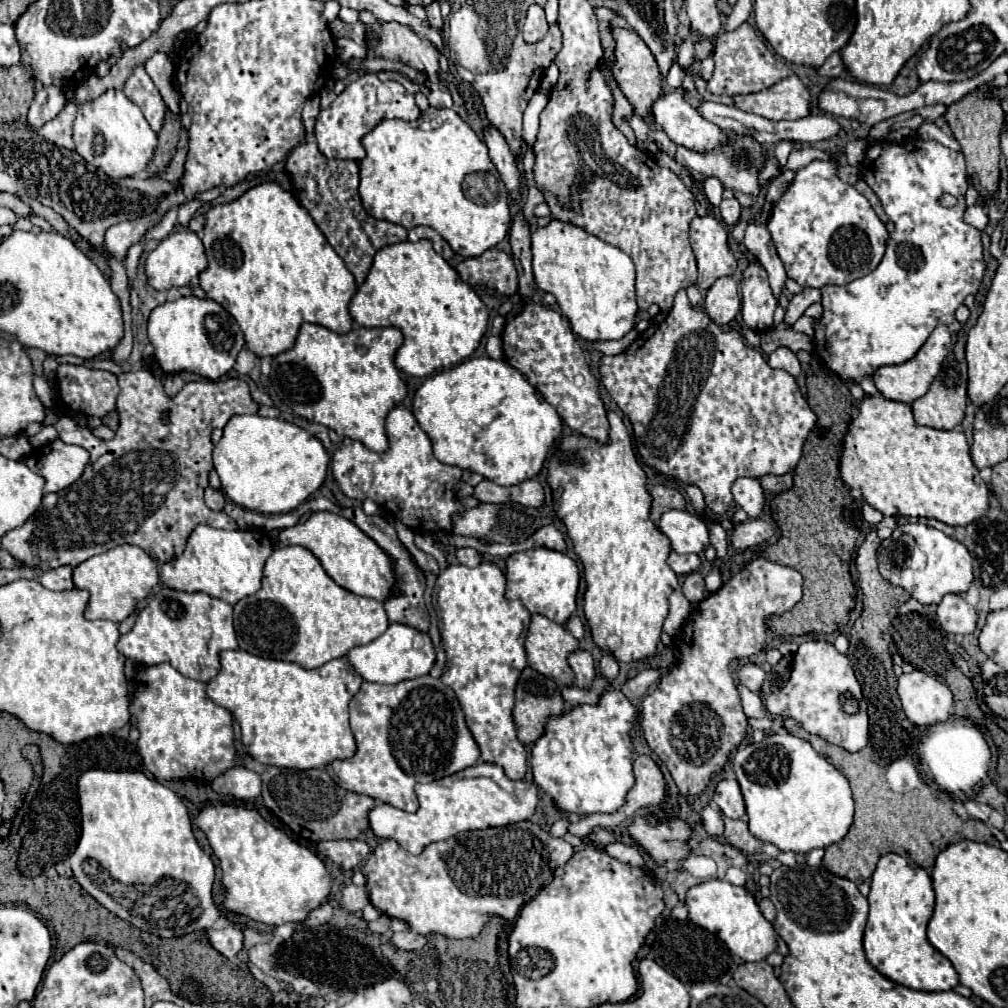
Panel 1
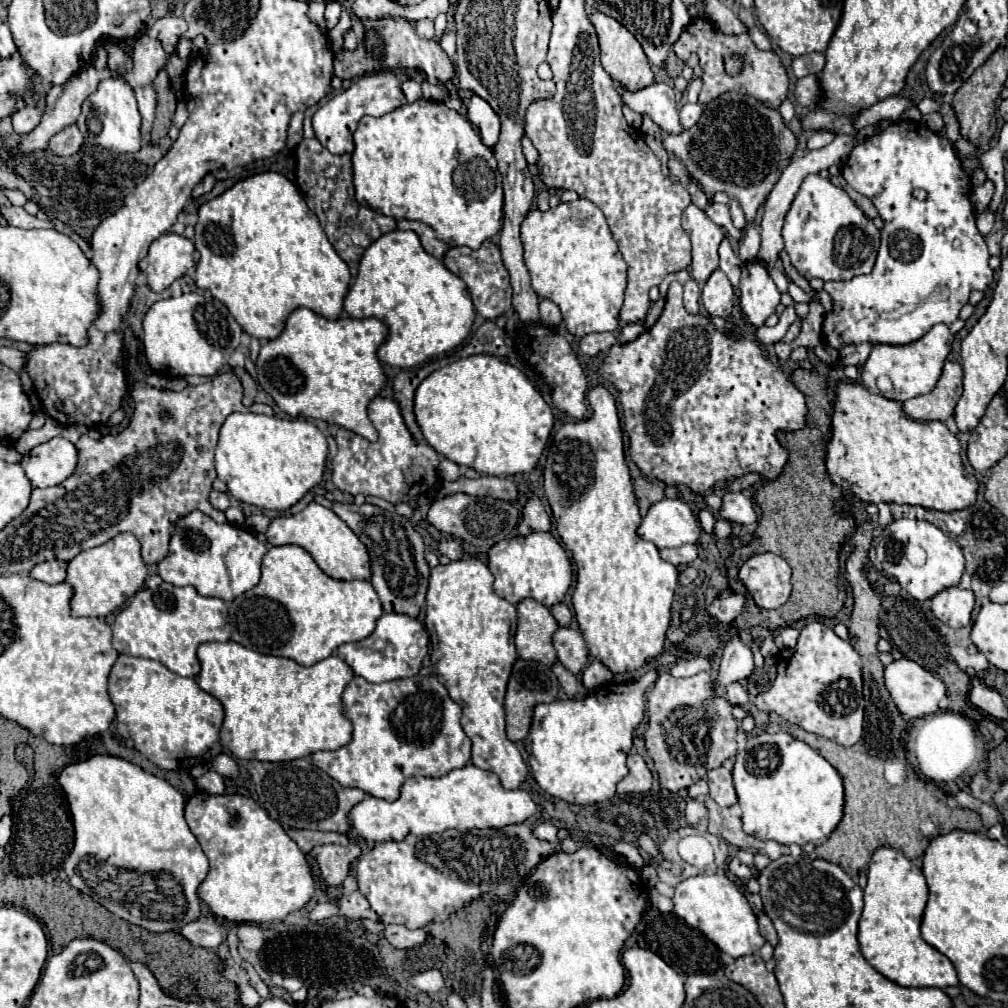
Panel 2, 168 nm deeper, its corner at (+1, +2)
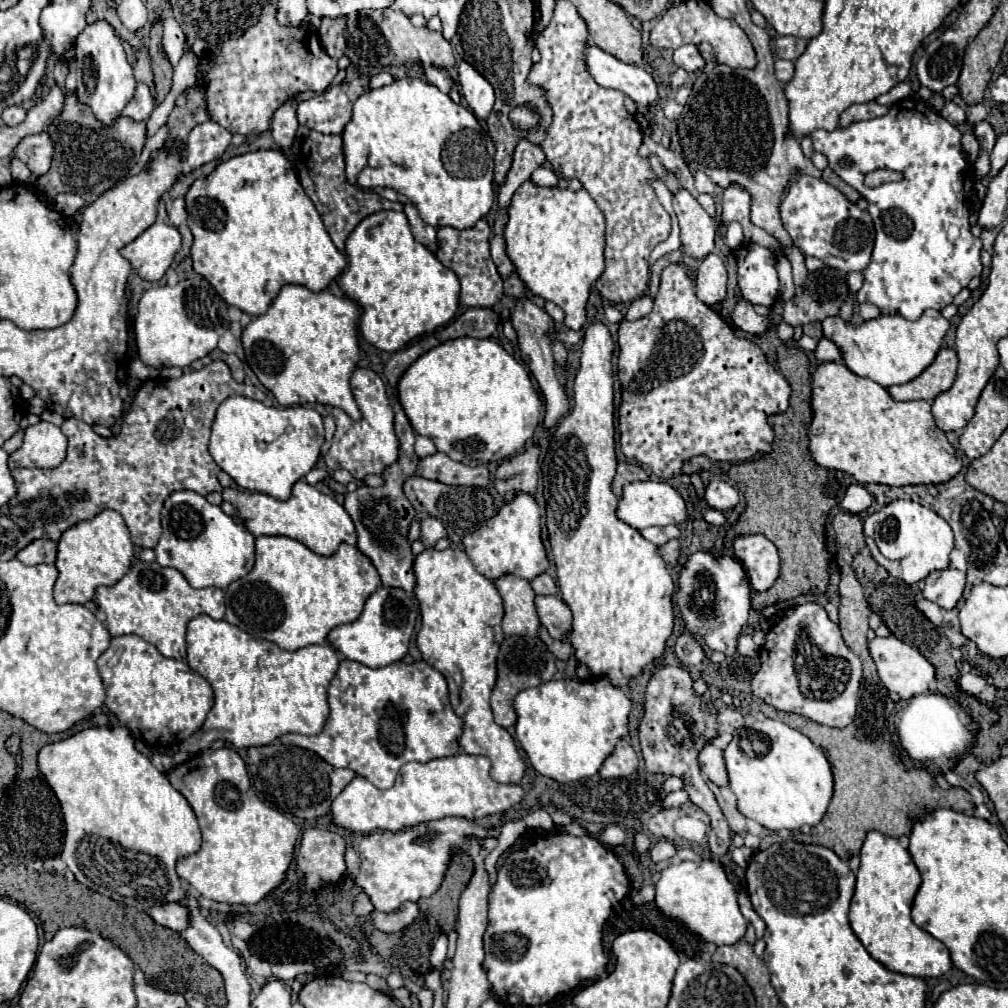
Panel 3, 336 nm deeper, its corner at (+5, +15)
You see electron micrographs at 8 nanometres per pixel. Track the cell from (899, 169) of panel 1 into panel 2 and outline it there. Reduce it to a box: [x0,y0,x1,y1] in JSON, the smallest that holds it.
[822,121,994,351]

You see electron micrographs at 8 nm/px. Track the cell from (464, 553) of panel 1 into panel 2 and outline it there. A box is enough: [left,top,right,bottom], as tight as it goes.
[440,539,462,561]

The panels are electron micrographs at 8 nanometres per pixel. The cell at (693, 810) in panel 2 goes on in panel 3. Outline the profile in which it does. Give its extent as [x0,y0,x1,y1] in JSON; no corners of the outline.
[662,790,688,808]

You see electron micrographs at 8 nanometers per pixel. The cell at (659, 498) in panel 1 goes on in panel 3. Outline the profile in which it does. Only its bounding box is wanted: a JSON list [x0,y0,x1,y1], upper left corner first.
[612,462,648,496]

